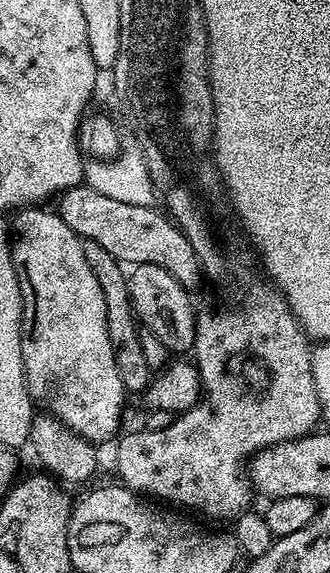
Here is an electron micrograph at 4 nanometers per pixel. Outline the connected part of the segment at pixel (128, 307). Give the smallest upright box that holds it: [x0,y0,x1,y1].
[83,239,154,395]

